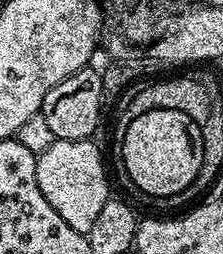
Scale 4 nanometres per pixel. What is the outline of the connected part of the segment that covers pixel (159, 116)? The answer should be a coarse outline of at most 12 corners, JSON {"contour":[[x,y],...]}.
{"contour":[[150,110],[121,130],[122,165],[150,197],[202,173],[200,127]]}

